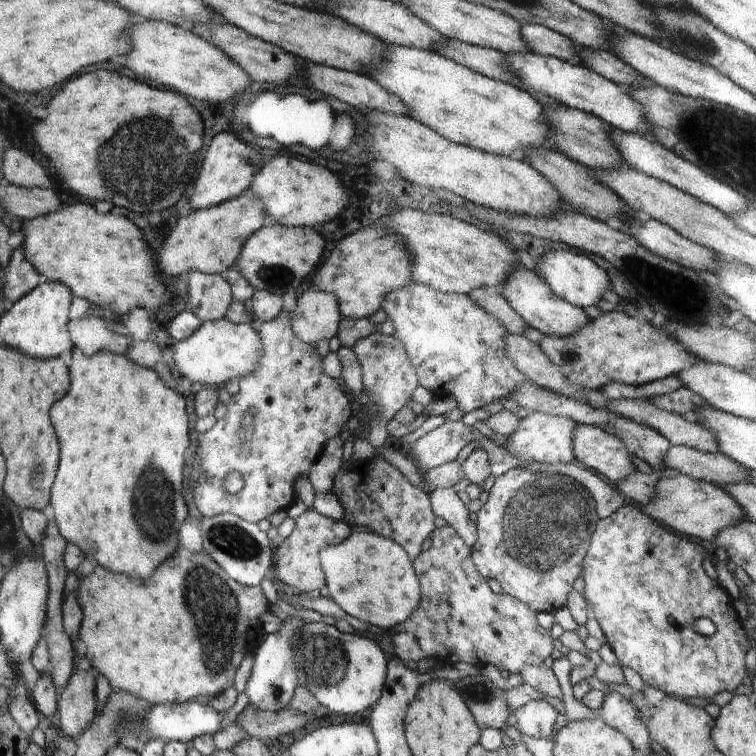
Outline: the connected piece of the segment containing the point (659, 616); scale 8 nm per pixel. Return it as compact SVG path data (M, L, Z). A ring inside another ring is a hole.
M629 501L608 518L600 519L587 559L584 560L587 598L594 605L595 616L604 633L605 640L617 656L619 664L630 666L632 670L636 670L646 685L665 693L668 692L668 695L672 692L674 696L680 696L680 698L713 698L713 696L720 696L722 690L740 692L740 684L744 684L744 680L748 680L749 675L745 664L748 664L748 652L752 652L753 646L752 640L748 637L748 628L745 628L744 620L736 612L736 600L728 593L728 588L725 588L717 578L710 578L702 568L702 562L704 562L704 548L702 548L700 539L693 539L692 536L672 531L648 516L637 504ZM698 618L709 618L715 624L716 631L711 637L698 635L693 630L692 624Z

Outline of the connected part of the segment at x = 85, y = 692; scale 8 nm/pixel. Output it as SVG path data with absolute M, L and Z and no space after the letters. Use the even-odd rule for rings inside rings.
M90 671L76 673L61 695L59 702L61 728L73 740L86 730L98 710L96 678Z

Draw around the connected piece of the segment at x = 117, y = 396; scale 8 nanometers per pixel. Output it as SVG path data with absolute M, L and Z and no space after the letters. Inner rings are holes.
M82 348L74 349L74 364L72 368L72 378L74 378L74 386L72 392L60 402L56 404L56 408L52 410L54 416L54 424L60 432L62 444L64 444L64 460L60 466L60 476L56 480L56 488L52 494L51 504L55 508L57 521L62 534L70 543L80 545L88 557L92 556L98 563L115 573L132 575L134 578L150 578L150 574L164 564L174 550L178 548L178 538L176 538L176 530L186 520L188 508L186 502L182 498L182 490L184 490L184 476L182 476L182 468L184 468L184 452L190 446L188 440L188 416L186 416L186 402L181 394L176 394L174 390L170 390L168 384L162 380L162 376L155 369L144 368L136 362L132 362L126 356L116 356L114 352L98 352L92 356L86 356Z

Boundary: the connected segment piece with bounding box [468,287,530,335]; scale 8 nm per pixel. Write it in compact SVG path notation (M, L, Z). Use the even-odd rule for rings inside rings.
M481 288L470 295L486 312L495 316L512 335L522 335L529 328L527 322L510 306L501 288Z

